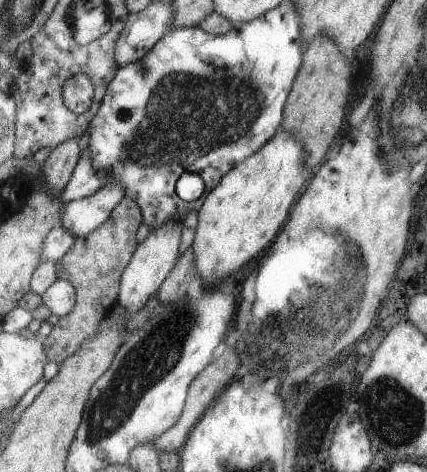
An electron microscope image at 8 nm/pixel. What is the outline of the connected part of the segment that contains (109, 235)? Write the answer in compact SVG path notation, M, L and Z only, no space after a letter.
M124 197L96 231L75 239L60 261L56 262L58 277L75 286L78 303L68 316L63 316L53 326L48 338L43 339L48 360L61 365L85 340L94 340L102 332L102 321L118 303L119 284L138 247L136 233L142 223L143 212L139 204L132 198Z

